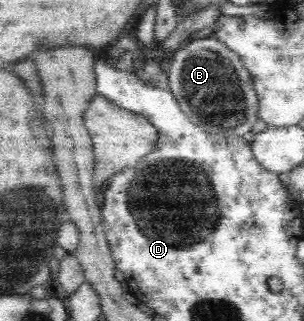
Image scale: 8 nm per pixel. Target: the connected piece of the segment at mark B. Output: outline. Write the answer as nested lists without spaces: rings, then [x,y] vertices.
[[[213,37],[188,41],[169,61],[168,88],[176,98],[180,109],[208,133],[220,136],[241,137],[260,119],[259,99],[252,76],[240,59],[240,55],[228,49]]]

